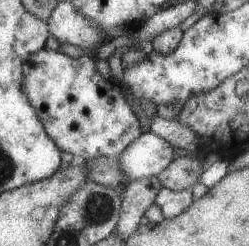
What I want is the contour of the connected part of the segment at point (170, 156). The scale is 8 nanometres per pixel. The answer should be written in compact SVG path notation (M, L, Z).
M151 131L136 139L120 157L127 184L139 178L159 175L177 158L177 146Z

